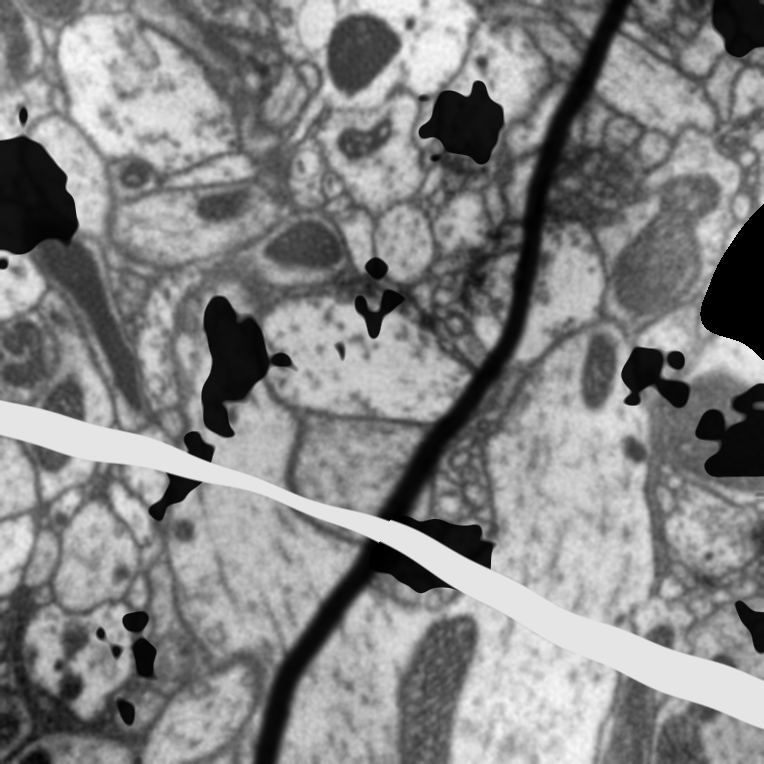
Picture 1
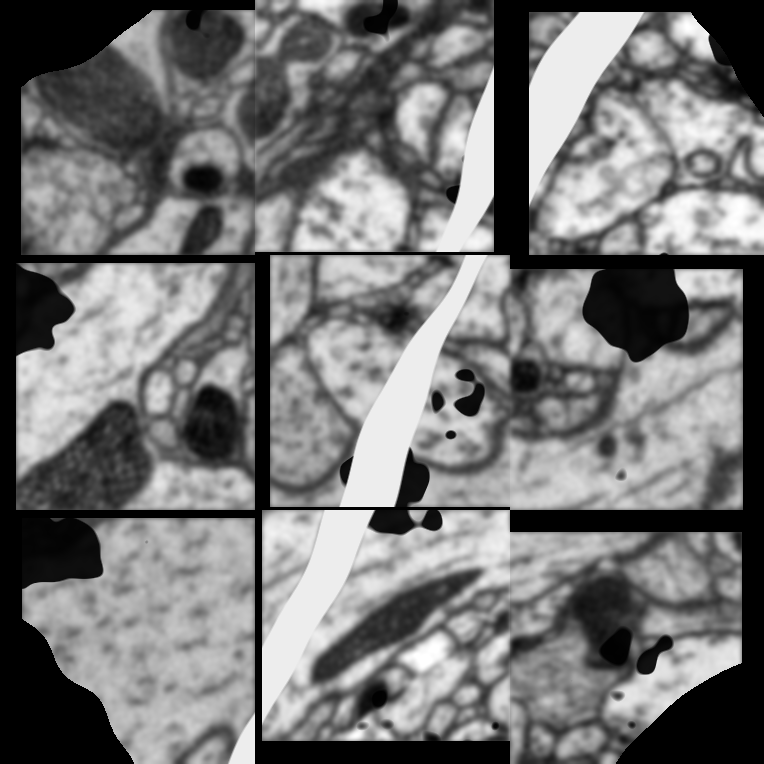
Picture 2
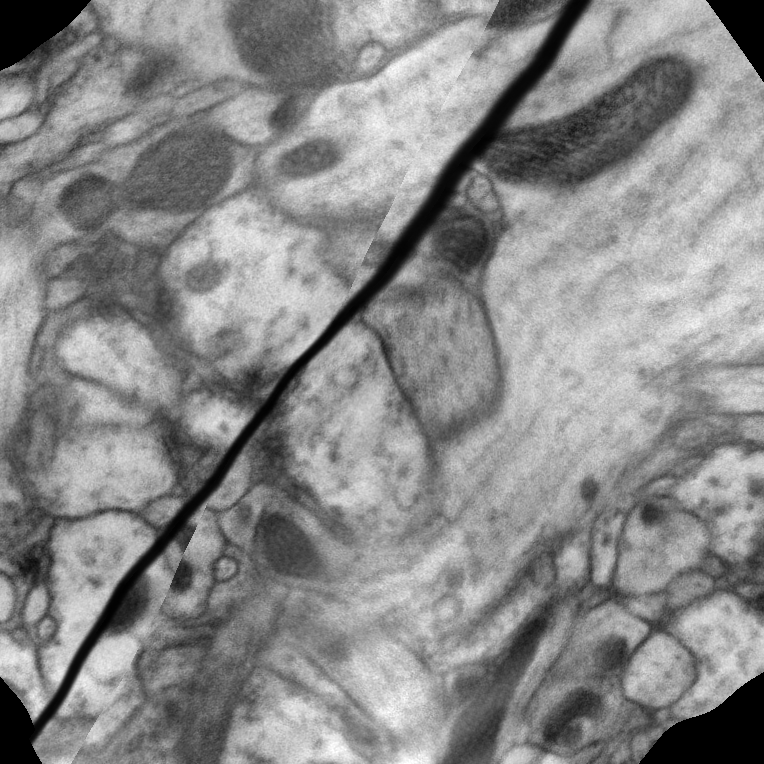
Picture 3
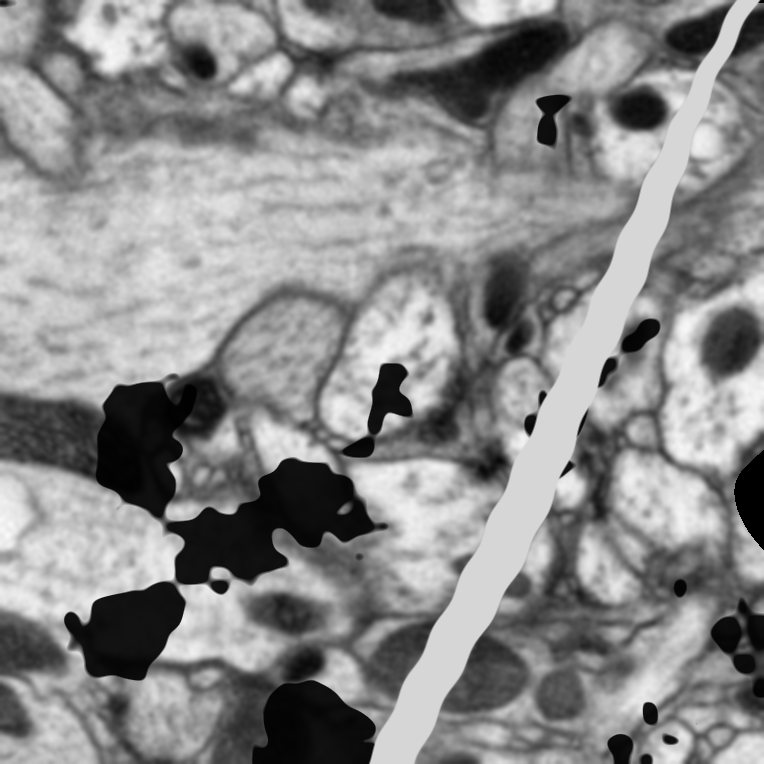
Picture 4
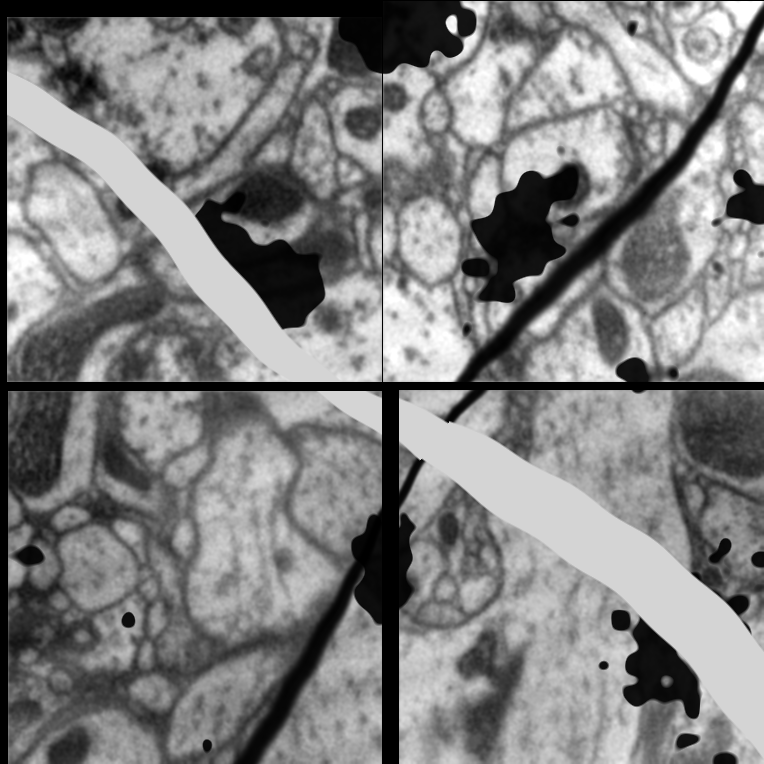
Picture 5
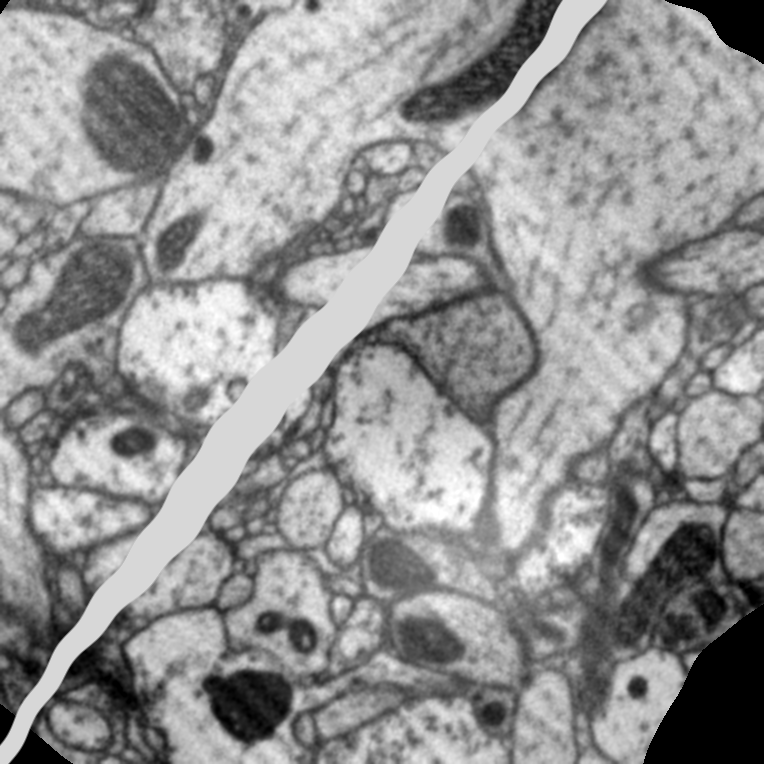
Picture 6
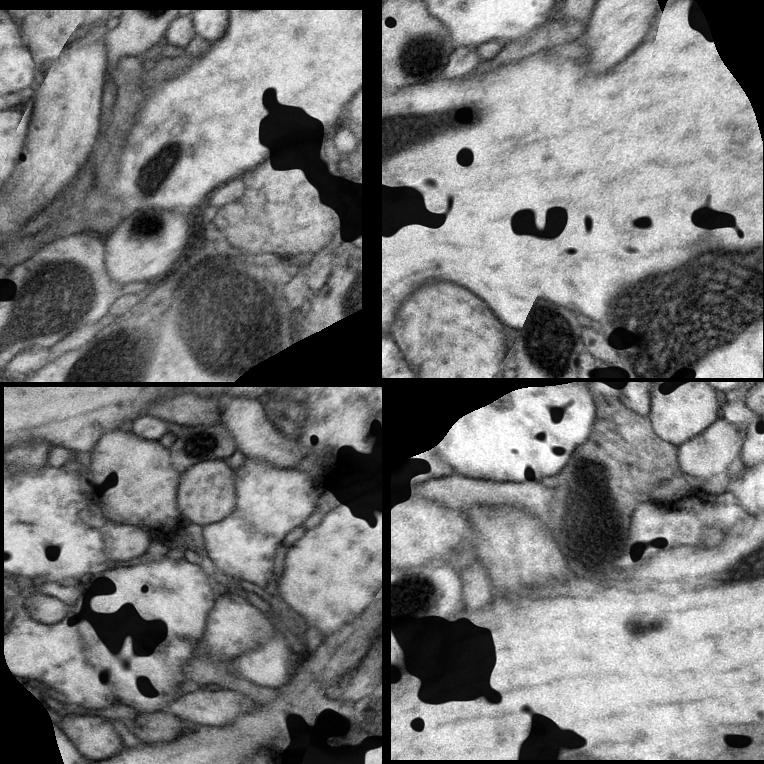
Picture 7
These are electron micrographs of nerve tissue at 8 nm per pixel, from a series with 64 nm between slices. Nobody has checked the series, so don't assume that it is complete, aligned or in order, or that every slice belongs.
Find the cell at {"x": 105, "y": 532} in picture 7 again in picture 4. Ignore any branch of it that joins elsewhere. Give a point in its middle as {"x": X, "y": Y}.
{"x": 644, "y": 431}

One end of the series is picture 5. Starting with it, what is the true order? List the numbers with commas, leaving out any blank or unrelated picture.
5, 6, 1, 3, 4, 2, 7

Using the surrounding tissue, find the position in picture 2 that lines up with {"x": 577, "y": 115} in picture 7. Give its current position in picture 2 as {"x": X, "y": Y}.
{"x": 222, "y": 699}

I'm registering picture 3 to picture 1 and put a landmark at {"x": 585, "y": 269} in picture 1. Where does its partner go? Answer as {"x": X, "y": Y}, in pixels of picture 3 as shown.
{"x": 202, "y": 235}

